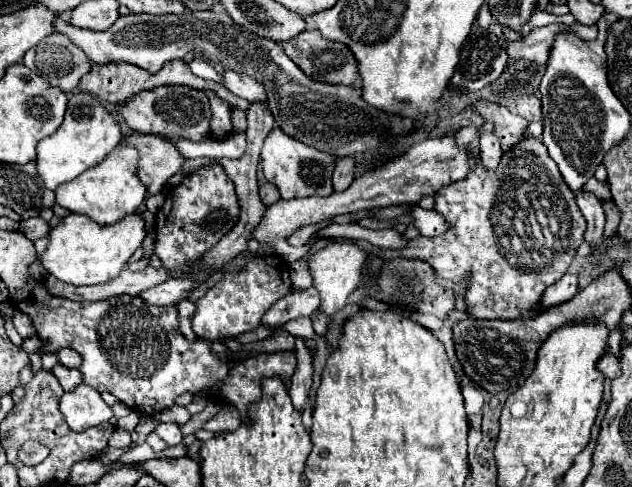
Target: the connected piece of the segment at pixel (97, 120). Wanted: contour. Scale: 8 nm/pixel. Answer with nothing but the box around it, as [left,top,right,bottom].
[37,93,121,191]

